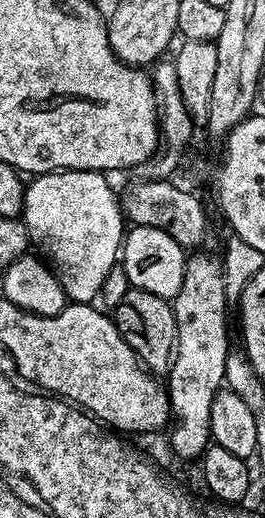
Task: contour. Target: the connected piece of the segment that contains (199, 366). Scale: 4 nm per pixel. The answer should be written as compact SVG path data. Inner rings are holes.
M205 251L194 252L197 254L194 257L192 254L186 260L183 287L179 287L179 291L171 298L177 328L177 348L167 374L171 414L169 445L174 455L185 461L192 457L200 458L211 444L211 403L225 385L225 364L231 348L229 321L225 318L227 302L221 270L222 258L201 252Z

